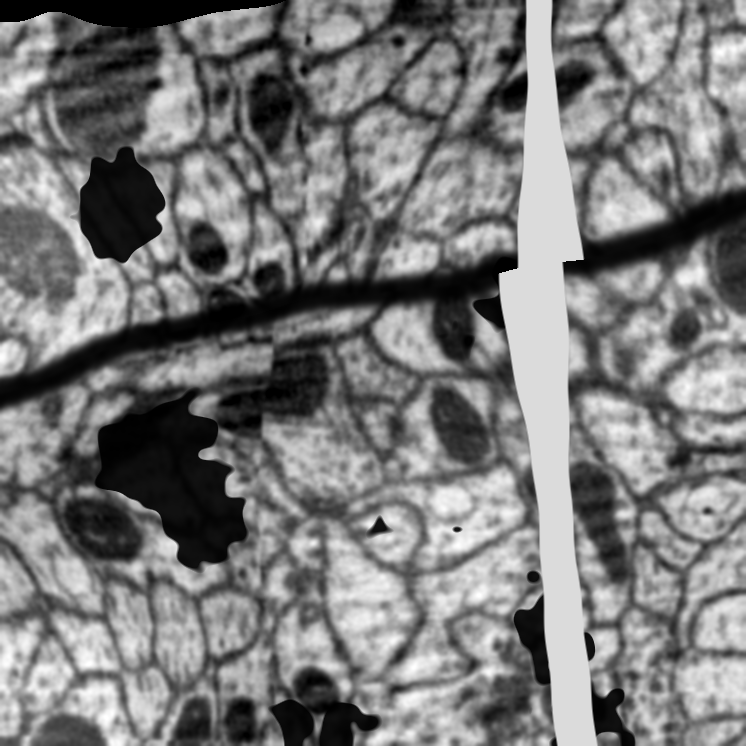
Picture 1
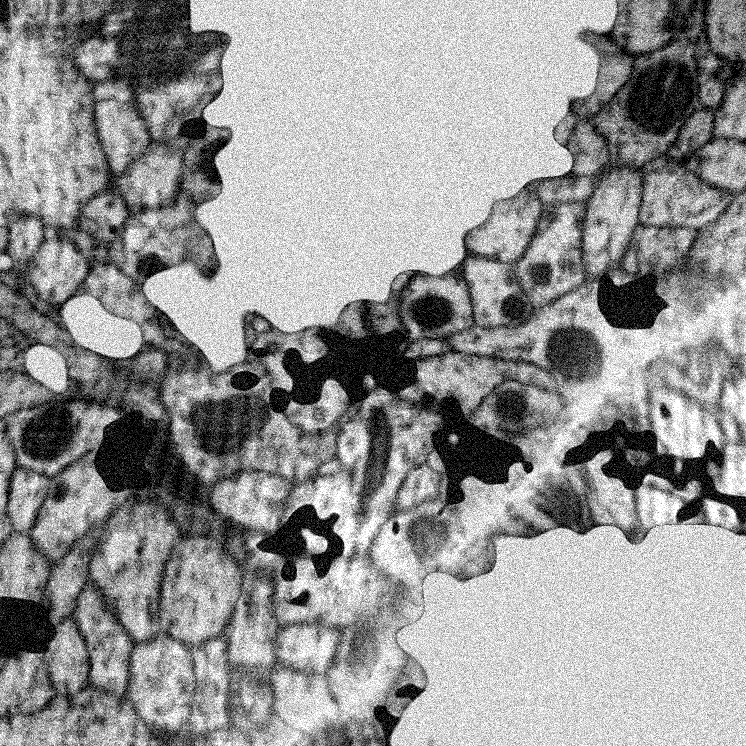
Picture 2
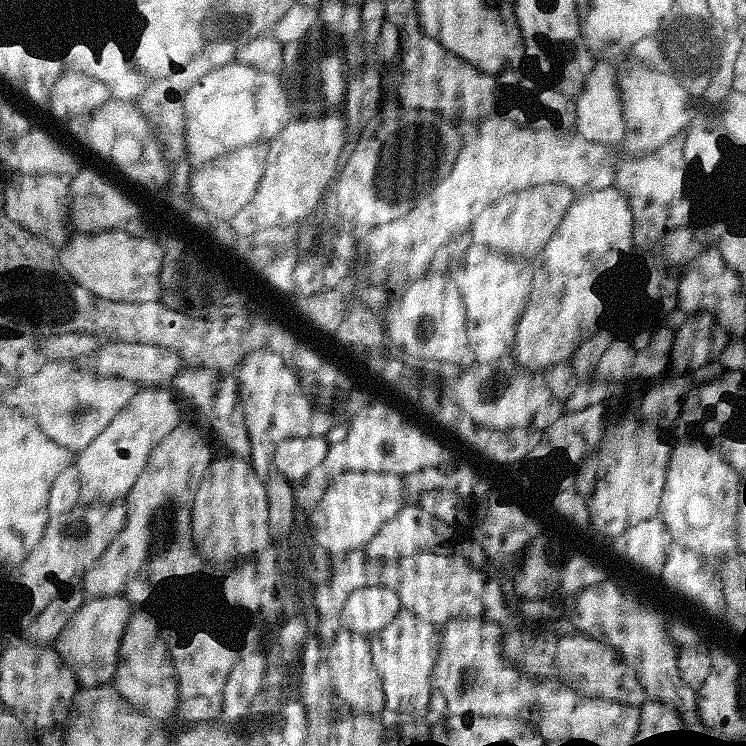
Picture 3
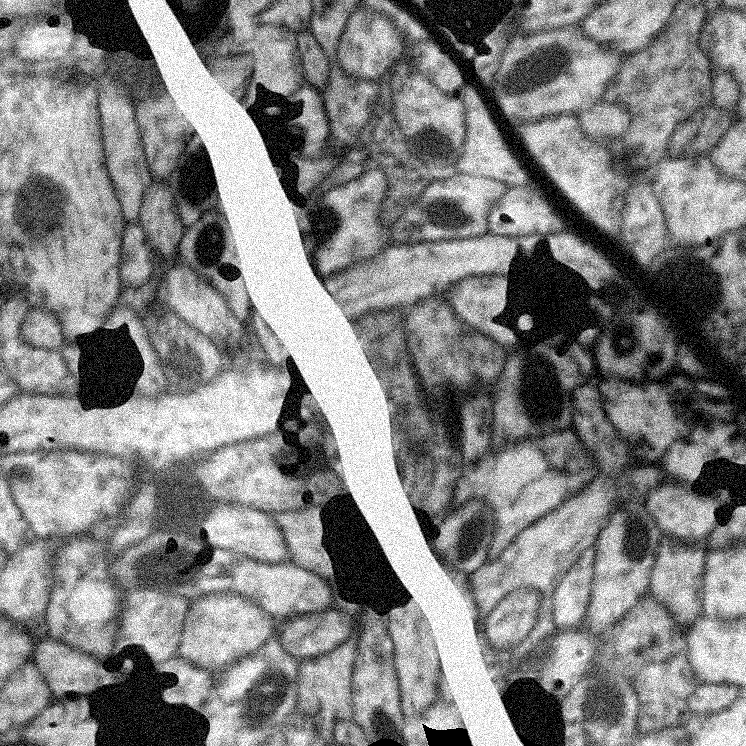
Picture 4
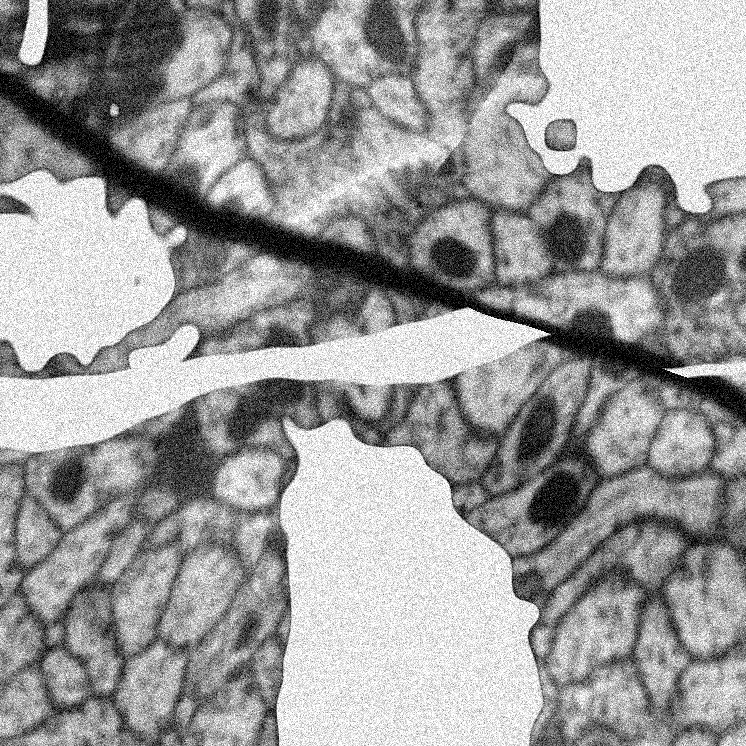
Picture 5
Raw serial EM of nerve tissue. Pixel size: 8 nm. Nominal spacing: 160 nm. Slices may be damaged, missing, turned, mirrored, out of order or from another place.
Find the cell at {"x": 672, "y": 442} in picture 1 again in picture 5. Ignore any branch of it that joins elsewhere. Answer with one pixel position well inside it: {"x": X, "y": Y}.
{"x": 626, "y": 430}

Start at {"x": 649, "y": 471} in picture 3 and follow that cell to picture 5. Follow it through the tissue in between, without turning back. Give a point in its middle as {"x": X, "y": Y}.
{"x": 684, "y": 442}

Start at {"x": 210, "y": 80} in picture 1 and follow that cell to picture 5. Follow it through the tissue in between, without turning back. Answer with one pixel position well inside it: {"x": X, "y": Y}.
{"x": 240, "y": 80}

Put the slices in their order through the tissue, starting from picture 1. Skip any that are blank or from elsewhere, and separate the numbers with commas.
1, 4, 5, 2, 3

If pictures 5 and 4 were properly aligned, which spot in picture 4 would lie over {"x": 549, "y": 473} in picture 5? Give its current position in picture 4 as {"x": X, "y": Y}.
{"x": 567, "y": 425}

